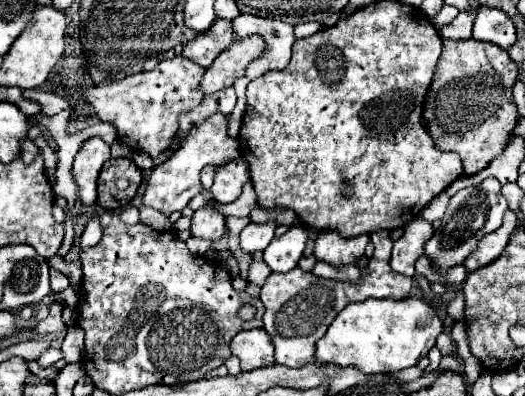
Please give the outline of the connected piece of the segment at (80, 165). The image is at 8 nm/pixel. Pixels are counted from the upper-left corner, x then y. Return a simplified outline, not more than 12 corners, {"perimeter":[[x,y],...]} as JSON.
{"perimeter":[[100,137],[86,139],[72,175],[84,205],[96,203],[96,181],[110,159]]}

